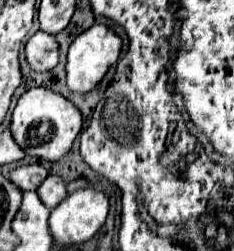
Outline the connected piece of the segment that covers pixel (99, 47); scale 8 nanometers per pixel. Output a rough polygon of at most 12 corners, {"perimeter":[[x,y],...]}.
{"perimeter":[[95,23],[71,43],[67,87],[91,91],[119,59],[121,37]]}

